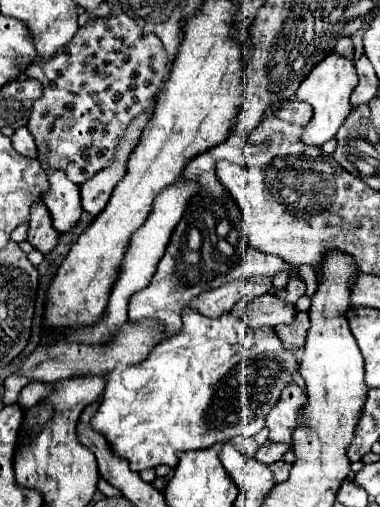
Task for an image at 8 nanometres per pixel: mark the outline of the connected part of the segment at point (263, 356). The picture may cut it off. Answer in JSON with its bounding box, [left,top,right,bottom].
[93,307,299,471]

